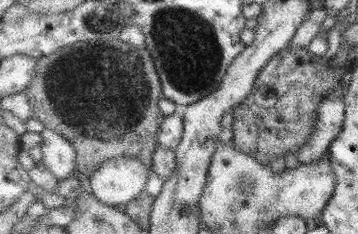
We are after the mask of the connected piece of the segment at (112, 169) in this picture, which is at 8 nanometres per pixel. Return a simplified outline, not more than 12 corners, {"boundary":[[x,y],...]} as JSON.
{"boundary":[[136,157],[106,160],[90,174],[109,206],[130,204],[146,189]]}

